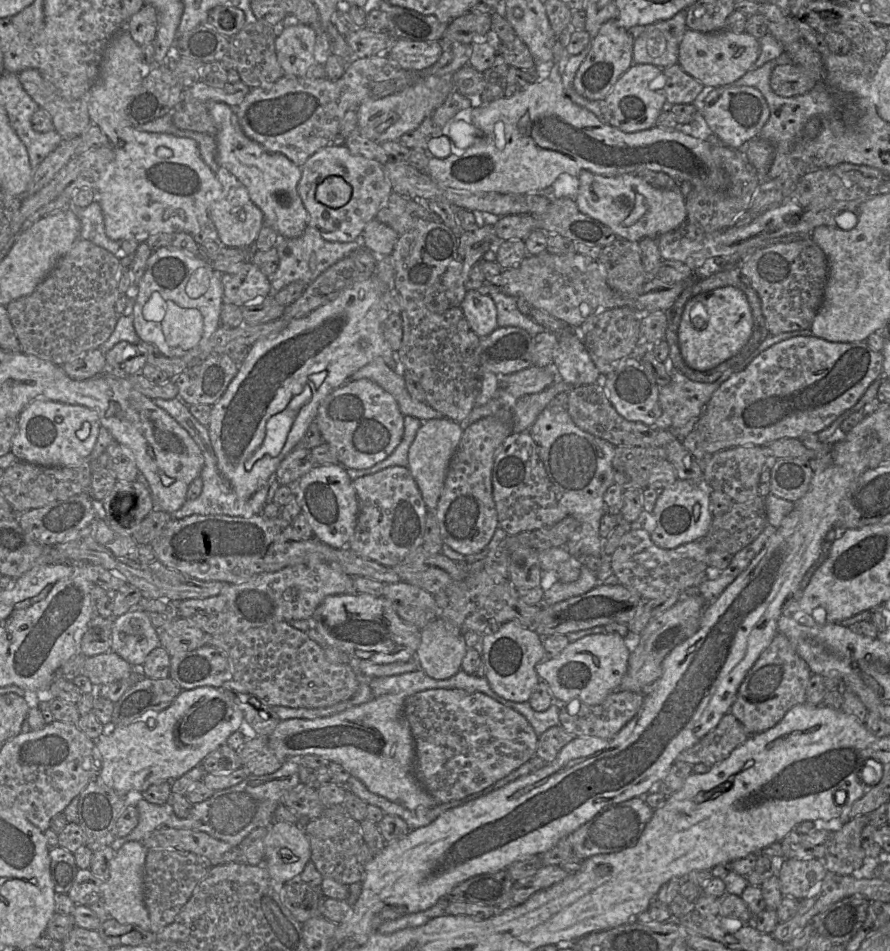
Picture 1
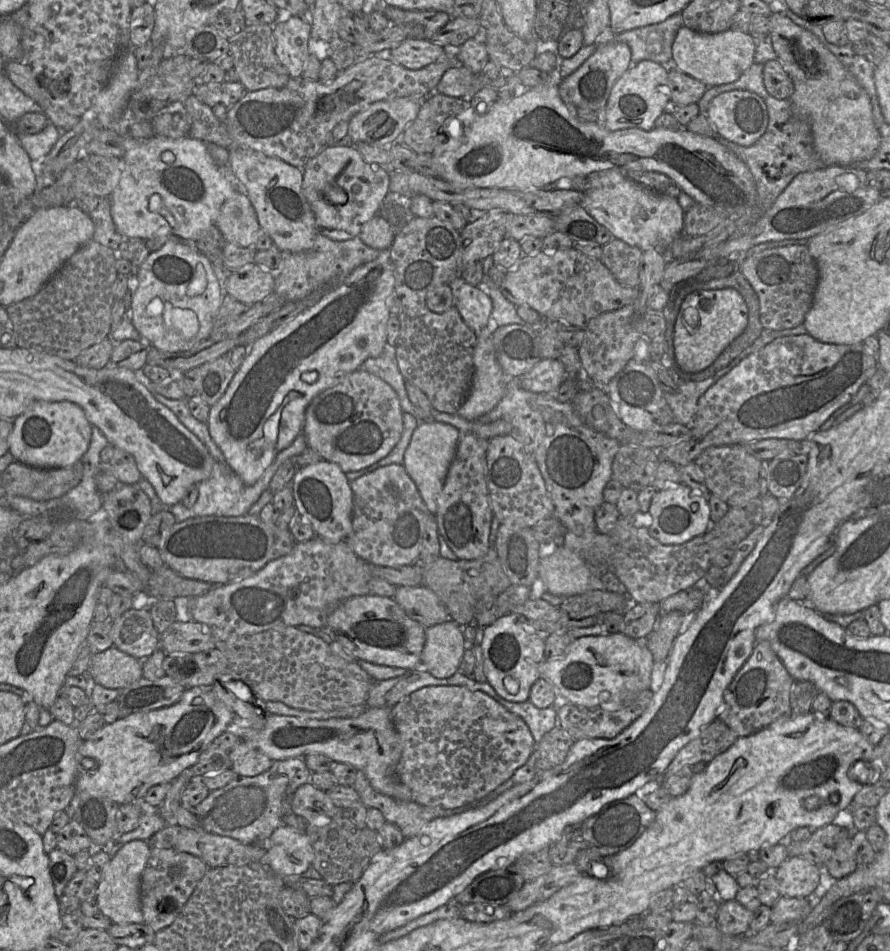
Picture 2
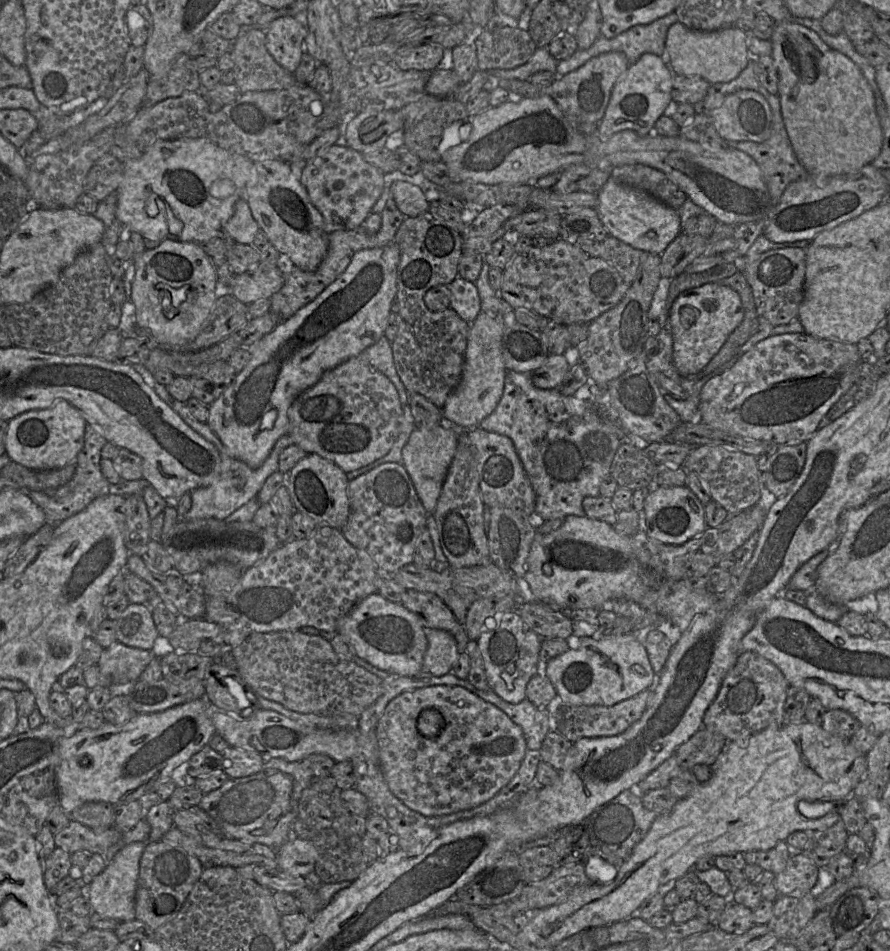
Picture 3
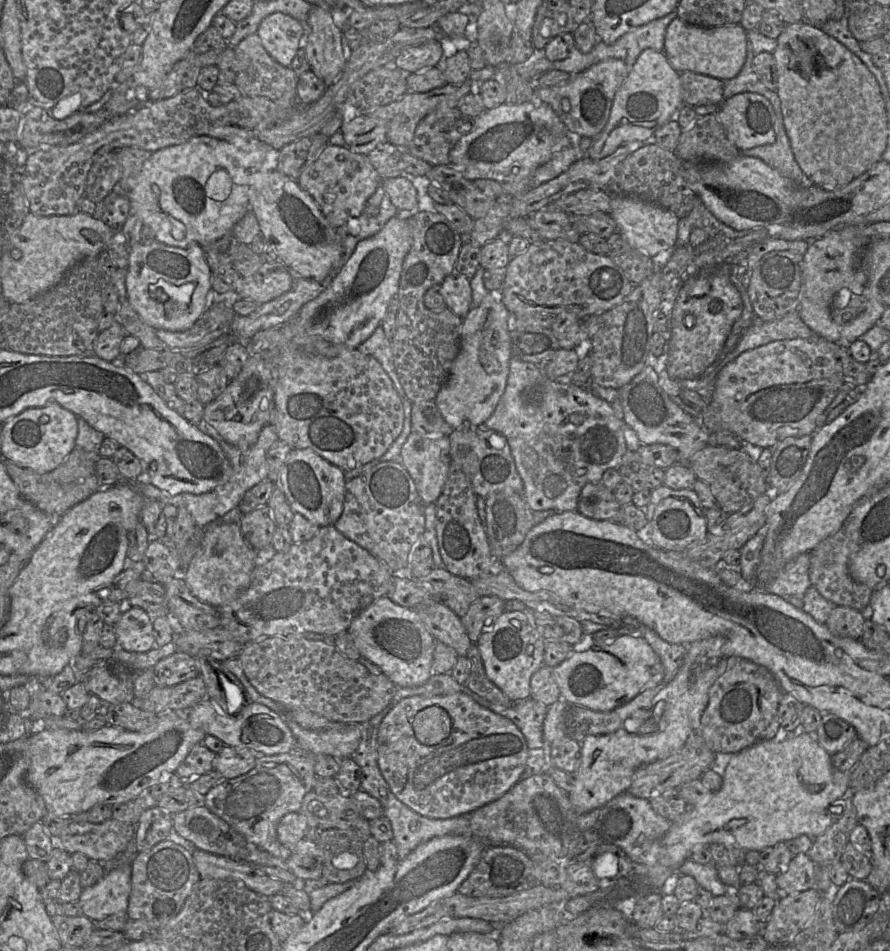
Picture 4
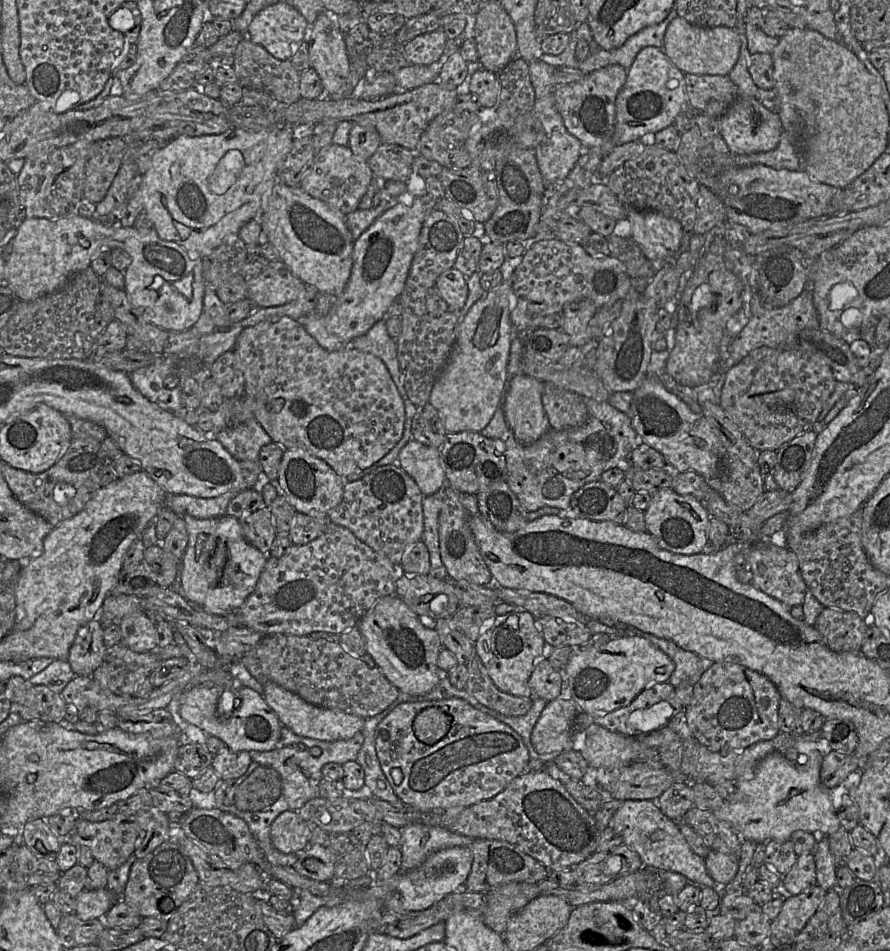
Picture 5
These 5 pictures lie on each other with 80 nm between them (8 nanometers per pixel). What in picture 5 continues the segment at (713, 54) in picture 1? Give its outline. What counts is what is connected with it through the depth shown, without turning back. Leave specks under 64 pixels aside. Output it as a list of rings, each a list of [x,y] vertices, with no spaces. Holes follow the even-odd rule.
[[[677,16],[668,25],[663,50],[670,61],[685,74],[729,75],[741,48],[738,32],[725,26],[702,27]]]

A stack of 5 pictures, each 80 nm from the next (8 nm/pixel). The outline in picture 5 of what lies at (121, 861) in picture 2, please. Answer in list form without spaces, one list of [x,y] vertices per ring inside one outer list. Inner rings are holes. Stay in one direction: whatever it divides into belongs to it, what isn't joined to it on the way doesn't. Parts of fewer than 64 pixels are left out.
[[[107,888],[81,891],[75,898],[74,914],[81,920],[102,919],[115,902]]]

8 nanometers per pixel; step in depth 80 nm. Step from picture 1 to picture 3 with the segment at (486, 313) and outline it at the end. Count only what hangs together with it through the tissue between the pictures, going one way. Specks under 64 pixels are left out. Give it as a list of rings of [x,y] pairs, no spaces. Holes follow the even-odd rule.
[[[458,276],[449,285],[450,308],[467,323],[471,324],[480,314],[481,301],[474,282]]]

